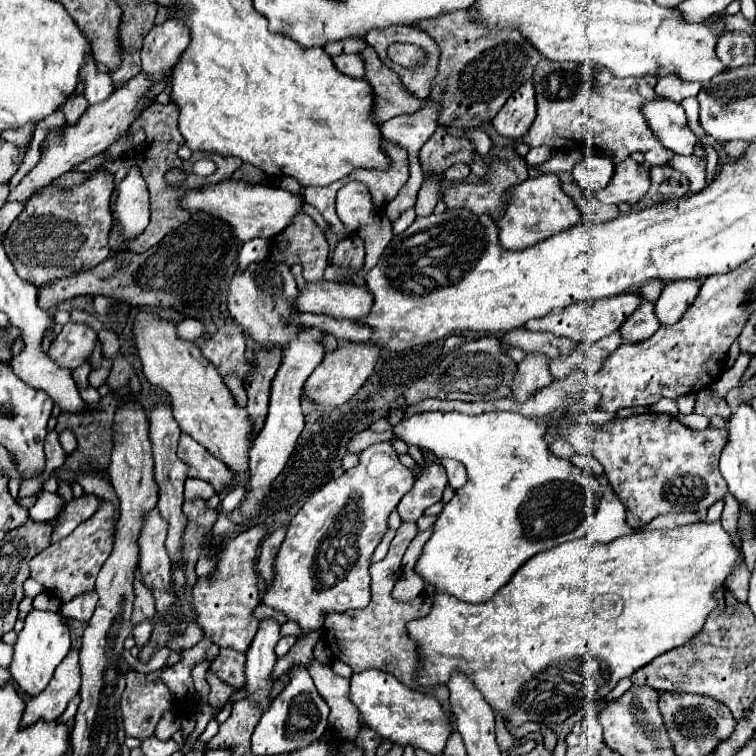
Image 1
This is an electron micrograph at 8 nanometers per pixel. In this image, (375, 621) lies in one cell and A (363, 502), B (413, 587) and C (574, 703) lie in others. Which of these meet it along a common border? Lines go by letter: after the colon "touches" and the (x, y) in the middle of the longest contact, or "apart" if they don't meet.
A: touches (353, 609)
B: touches (401, 600)
C: touches (416, 641)

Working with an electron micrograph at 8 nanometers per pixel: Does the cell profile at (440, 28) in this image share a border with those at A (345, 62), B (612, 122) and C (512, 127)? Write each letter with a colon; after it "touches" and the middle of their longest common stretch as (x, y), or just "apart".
A: apart
B: touches (534, 69)
C: touches (509, 98)

